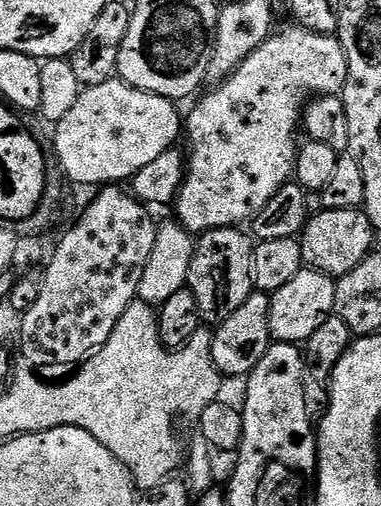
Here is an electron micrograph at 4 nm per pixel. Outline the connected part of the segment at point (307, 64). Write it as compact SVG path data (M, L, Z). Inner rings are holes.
M297 24L289 25L285 30L277 29L269 34L223 79L221 86L202 95L188 114L192 155L186 158L186 169L174 203L179 225L193 235L200 235L204 230L239 227L257 204L285 185L294 170L292 129L295 126L297 129L300 107L309 96L332 96L341 89L346 71L340 43L327 34L306 30Z

